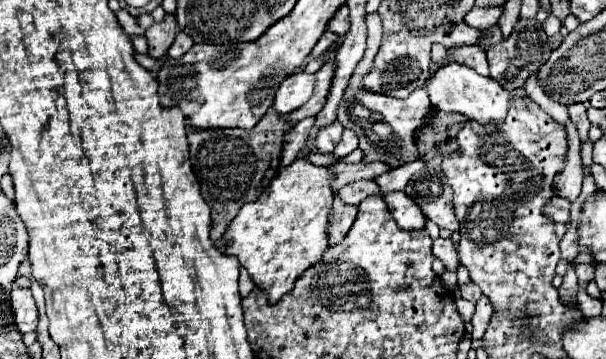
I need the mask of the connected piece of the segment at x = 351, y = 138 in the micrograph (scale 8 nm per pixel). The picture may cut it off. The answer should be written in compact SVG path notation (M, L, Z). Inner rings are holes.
M345 129L341 141L337 143L337 147L335 147L335 151L333 151L333 155L335 155L337 159L341 159L341 157L347 157L349 153L353 153L355 149L357 149L357 135L355 135L351 129Z

